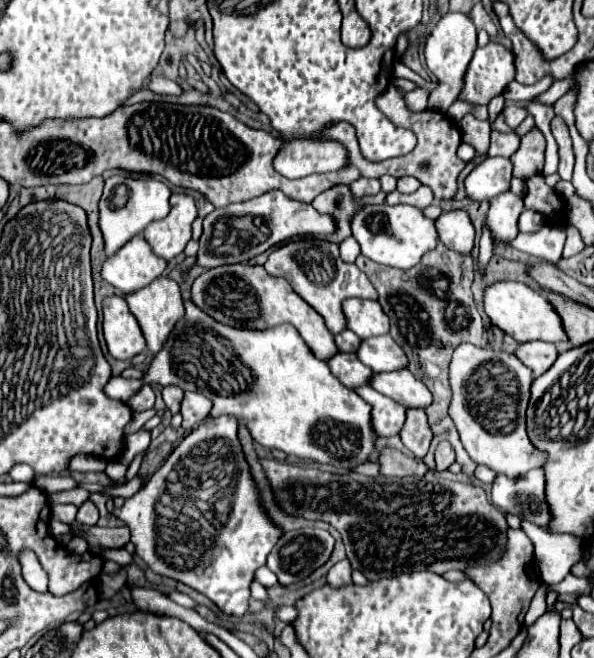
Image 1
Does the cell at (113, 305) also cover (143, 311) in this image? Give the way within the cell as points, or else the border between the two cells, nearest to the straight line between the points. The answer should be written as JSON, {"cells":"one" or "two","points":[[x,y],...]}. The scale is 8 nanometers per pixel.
{"cells":"two","points":[[123,295],[130,312],[132,312],[142,329],[142,334],[147,342],[147,351]]}

